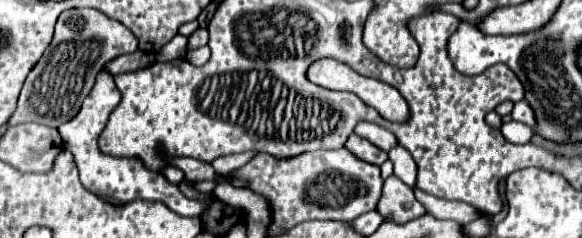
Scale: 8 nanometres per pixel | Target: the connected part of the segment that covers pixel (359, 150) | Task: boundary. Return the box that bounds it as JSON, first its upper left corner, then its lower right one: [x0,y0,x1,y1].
[345,135,387,165]

